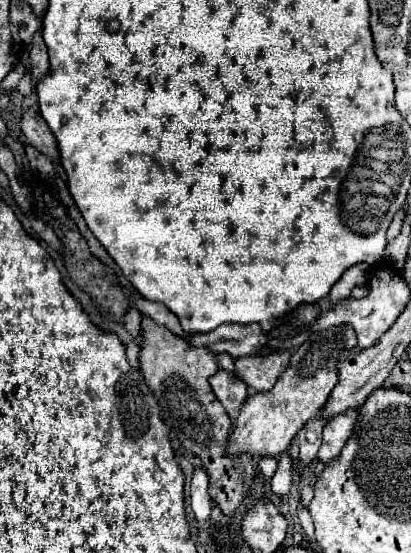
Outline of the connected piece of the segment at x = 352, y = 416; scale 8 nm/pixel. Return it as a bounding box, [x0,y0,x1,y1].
[318,411,358,463]

